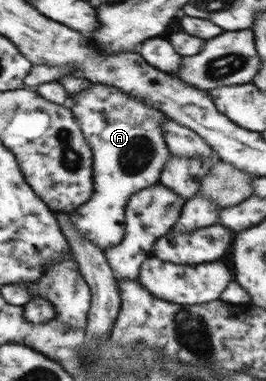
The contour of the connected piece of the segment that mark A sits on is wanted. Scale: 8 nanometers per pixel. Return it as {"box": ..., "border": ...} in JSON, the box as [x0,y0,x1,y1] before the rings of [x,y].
{"box":[69,83,171,251],"border":[[[92,83],[91,87],[77,94],[76,102],[70,107],[73,115],[80,123],[81,131],[92,151],[92,174],[94,190],[89,201],[82,203],[75,211],[69,213],[73,227],[84,239],[94,243],[103,251],[119,245],[125,235],[125,208],[129,198],[138,191],[159,183],[160,175],[165,162],[171,157],[166,146],[162,125],[169,120],[168,117],[134,100],[128,93],[112,85]]]}

